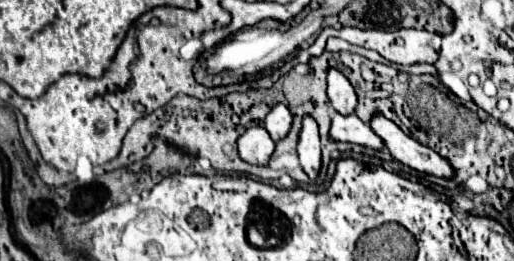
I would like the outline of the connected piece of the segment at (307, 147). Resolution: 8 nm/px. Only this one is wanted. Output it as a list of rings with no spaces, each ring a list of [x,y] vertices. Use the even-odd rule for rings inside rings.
[[[313,117],[303,119],[297,151],[303,171],[309,175],[309,179],[317,179],[321,171],[321,143],[319,143],[319,125]]]

